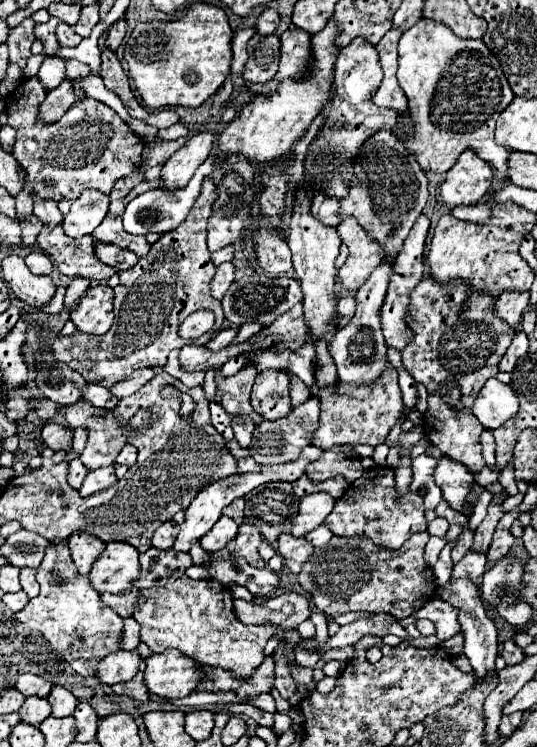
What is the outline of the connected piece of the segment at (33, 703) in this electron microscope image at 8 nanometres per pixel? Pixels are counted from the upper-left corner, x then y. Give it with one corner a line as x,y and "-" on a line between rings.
26,697
24,705
20,707
18,713
24,723
38,727
50,715
50,711
52,711
52,707
48,705
48,701
44,697

